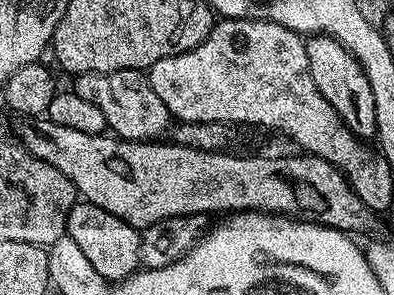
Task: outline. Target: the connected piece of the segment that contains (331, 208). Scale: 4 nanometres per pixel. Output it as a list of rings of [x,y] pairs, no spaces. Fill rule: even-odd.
[[[21,117],[16,120],[17,140],[39,161],[55,165],[67,181],[75,185],[78,196],[84,202],[99,205],[107,213],[115,213],[127,225],[144,229],[163,221],[167,217],[180,215],[212,216],[212,211],[236,213],[238,211],[264,211],[270,215],[287,215],[290,219],[303,219],[307,223],[323,223],[336,231],[358,233],[373,231],[377,227],[378,216],[369,210],[351,189],[345,174],[335,165],[314,155],[293,153],[281,155],[278,159],[264,159],[261,155],[233,155],[224,151],[204,151],[187,149],[172,141],[134,141],[114,137],[109,133],[78,133],[55,125],[47,117]]]

